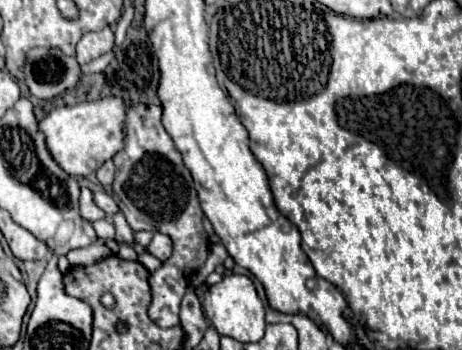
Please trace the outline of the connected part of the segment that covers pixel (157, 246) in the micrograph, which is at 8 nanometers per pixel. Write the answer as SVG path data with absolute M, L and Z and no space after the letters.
M154 233L154 239L152 243L148 245L148 249L144 249L142 245L134 245L136 253L142 253L142 251L150 251L154 257L158 257L160 261L166 261L170 255L172 255L172 239L164 233Z

